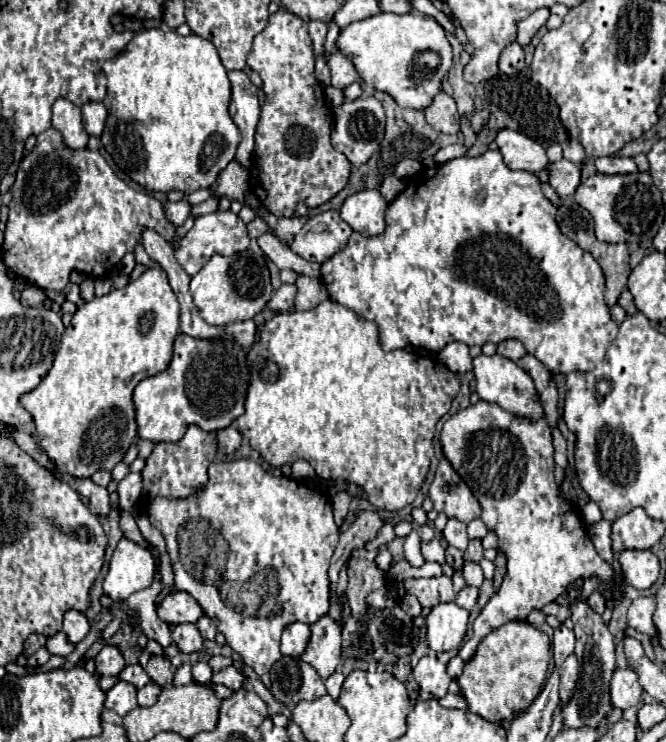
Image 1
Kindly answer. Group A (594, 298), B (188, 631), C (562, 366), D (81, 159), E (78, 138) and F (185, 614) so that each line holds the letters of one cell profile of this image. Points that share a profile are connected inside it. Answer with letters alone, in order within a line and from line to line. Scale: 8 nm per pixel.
A C
B
D
E
F

